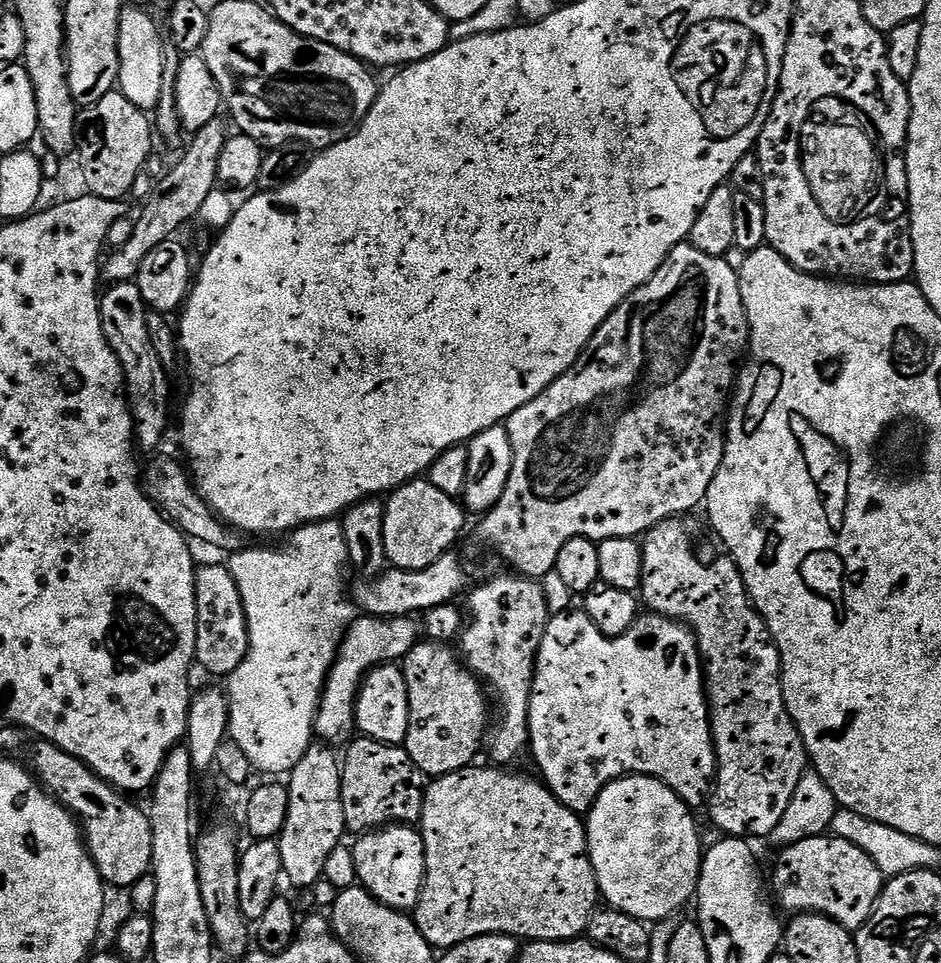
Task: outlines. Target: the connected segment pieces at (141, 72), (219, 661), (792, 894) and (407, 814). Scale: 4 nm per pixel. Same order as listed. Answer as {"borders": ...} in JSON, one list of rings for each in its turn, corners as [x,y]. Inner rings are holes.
{"borders":[[[[126,6],[118,22],[118,58],[120,59],[120,78],[118,91],[134,106],[151,113],[162,98],[162,74],[164,73],[165,37],[160,37],[156,20],[144,8]]],[[[223,563],[208,564],[196,573],[196,605],[198,606],[198,638],[196,664],[212,676],[227,678],[232,675],[248,653],[248,623],[242,604],[242,594]]],[[[825,834],[779,849],[778,855],[772,880],[770,876],[770,888],[788,914],[815,912],[817,916],[829,916],[849,930],[860,929],[871,918],[886,878],[882,870],[874,866],[870,854],[850,842]]],[[[356,738],[342,756],[340,785],[344,826],[349,833],[375,832],[385,826],[412,826],[424,809],[426,777],[403,746]]]]}

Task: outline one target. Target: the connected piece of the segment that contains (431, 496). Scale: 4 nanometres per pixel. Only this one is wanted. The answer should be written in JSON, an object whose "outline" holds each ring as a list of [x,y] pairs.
{"outline":[[[417,478],[397,488],[387,497],[384,505],[386,526],[386,554],[389,565],[402,570],[422,570],[438,558],[453,551],[456,539],[464,528],[466,509],[459,499],[442,494],[431,479]]]}

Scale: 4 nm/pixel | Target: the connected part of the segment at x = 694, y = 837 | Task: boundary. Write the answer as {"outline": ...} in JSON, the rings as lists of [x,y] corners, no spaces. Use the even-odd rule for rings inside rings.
{"outline":[[[629,774],[621,776],[618,780],[612,780],[600,791],[598,798],[592,804],[591,810],[586,814],[586,831],[588,833],[588,857],[592,863],[592,869],[596,875],[596,885],[600,887],[600,895],[603,903],[609,908],[617,908],[622,914],[630,914],[634,918],[645,922],[655,922],[660,920],[671,920],[677,915],[679,908],[684,908],[697,895],[699,886],[700,864],[702,857],[702,832],[696,829],[696,820],[693,809],[684,803],[684,799],[670,786],[666,786],[660,780],[652,776],[637,776]]]}

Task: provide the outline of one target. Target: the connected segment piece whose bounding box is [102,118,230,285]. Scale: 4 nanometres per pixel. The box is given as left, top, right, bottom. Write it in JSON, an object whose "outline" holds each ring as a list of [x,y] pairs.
{"outline":[[[217,118],[206,122],[206,126],[202,126],[202,130],[198,130],[189,140],[188,149],[180,156],[180,161],[177,162],[176,168],[172,168],[164,177],[159,177],[158,183],[153,187],[152,195],[147,200],[143,201],[140,216],[135,217],[136,225],[134,226],[134,234],[130,234],[130,242],[126,242],[126,246],[115,249],[107,257],[106,263],[102,268],[102,276],[109,285],[127,284],[135,281],[139,274],[139,267],[142,262],[149,257],[152,250],[157,249],[162,243],[173,239],[177,235],[175,233],[183,224],[188,224],[191,220],[195,221],[202,210],[202,202],[206,202],[213,190],[218,186],[218,162],[222,158],[222,150],[226,146],[230,135],[230,128],[227,123],[223,124],[223,119]]]}

